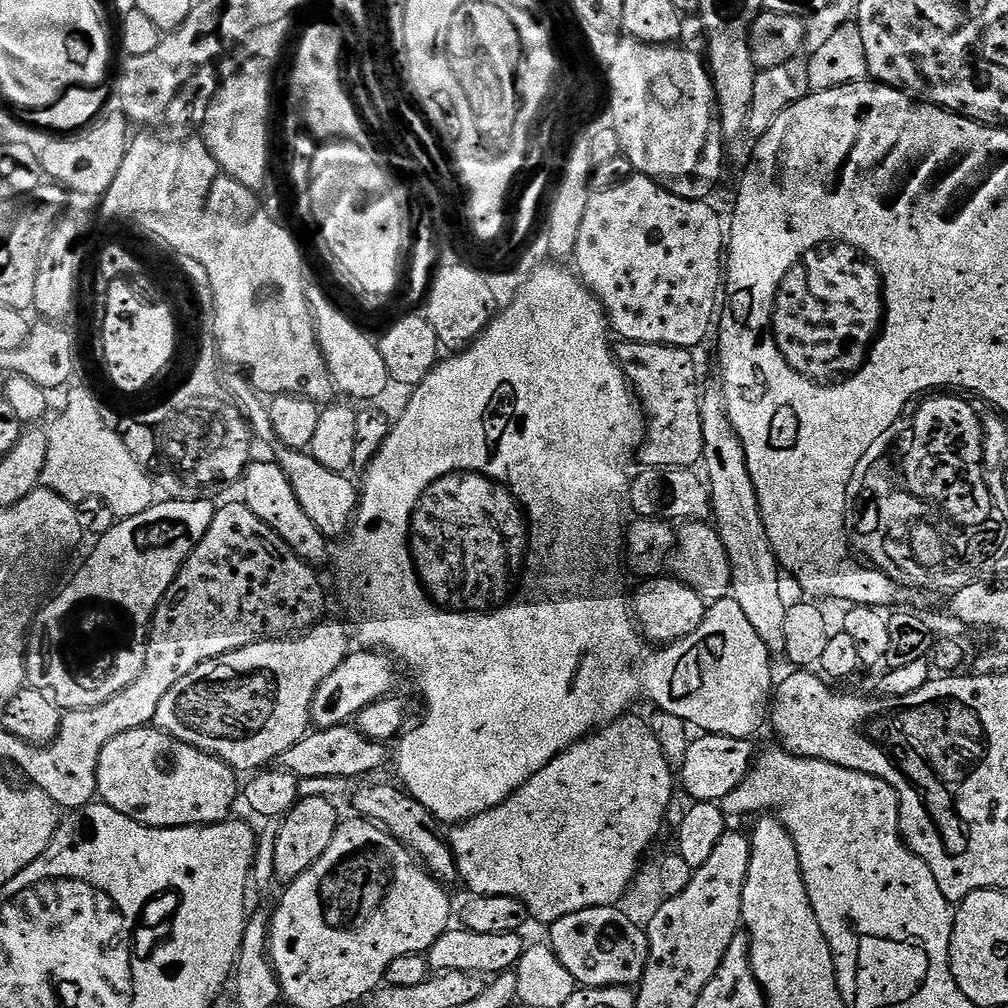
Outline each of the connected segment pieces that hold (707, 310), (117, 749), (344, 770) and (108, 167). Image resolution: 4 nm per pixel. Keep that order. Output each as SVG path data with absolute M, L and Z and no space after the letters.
M634 174L626 182L622 182L618 186L610 186L610 190L602 190L601 192L593 191L589 195L588 201L586 202L586 214L582 214L582 226L578 226L578 242L576 243L576 251L574 253L574 261L576 260L576 265L574 265L575 271L578 273L584 284L592 291L593 296L600 301L600 305L604 308L604 314L608 318L608 323L610 325L611 331L616 332L621 337L619 338L624 342L631 342L634 344L665 344L671 348L686 348L689 350L696 350L696 347L703 342L708 336L708 331L713 331L714 321L718 316L718 304L716 308L716 299L721 299L722 296L722 265L726 260L726 224L725 221L720 221L720 216L711 208L711 203L705 202L703 200L687 200L686 198L678 198L678 194L674 194L670 190L666 190L661 184L657 184L655 180L651 180L648 176L642 176L639 174Z
M155 726L135 728L126 734L118 734L109 742L98 758L96 791L103 803L114 810L134 818L134 822L151 828L181 828L187 824L220 824L229 819L232 803L238 800L238 773L235 768L222 762L209 752L190 746L185 740L161 732Z
M336 725L317 729L295 743L279 756L277 765L294 773L301 780L307 778L354 778L380 769L389 761L390 752L381 741L368 740L351 725Z
M119 110L113 112L113 116L105 115L97 119L93 128L88 128L77 136L68 136L65 140L49 139L46 150L40 157L40 165L49 181L63 186L69 193L77 192L80 196L100 198L110 190L114 178L118 178L122 158L130 143L128 117Z

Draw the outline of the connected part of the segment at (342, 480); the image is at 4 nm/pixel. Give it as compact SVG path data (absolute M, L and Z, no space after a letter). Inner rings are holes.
M277 447L275 463L290 478L290 486L294 486L294 494L298 494L298 503L302 510L322 530L322 534L329 538L335 536L343 537L347 533L358 507L358 488L351 484L345 473L326 470L322 462L318 462L311 454L311 451L299 448Z

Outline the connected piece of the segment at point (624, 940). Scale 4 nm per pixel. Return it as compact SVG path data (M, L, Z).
M615 905L587 907L558 918L547 929L550 946L570 970L577 985L586 988L622 988L639 985L648 961L648 934L630 922Z

